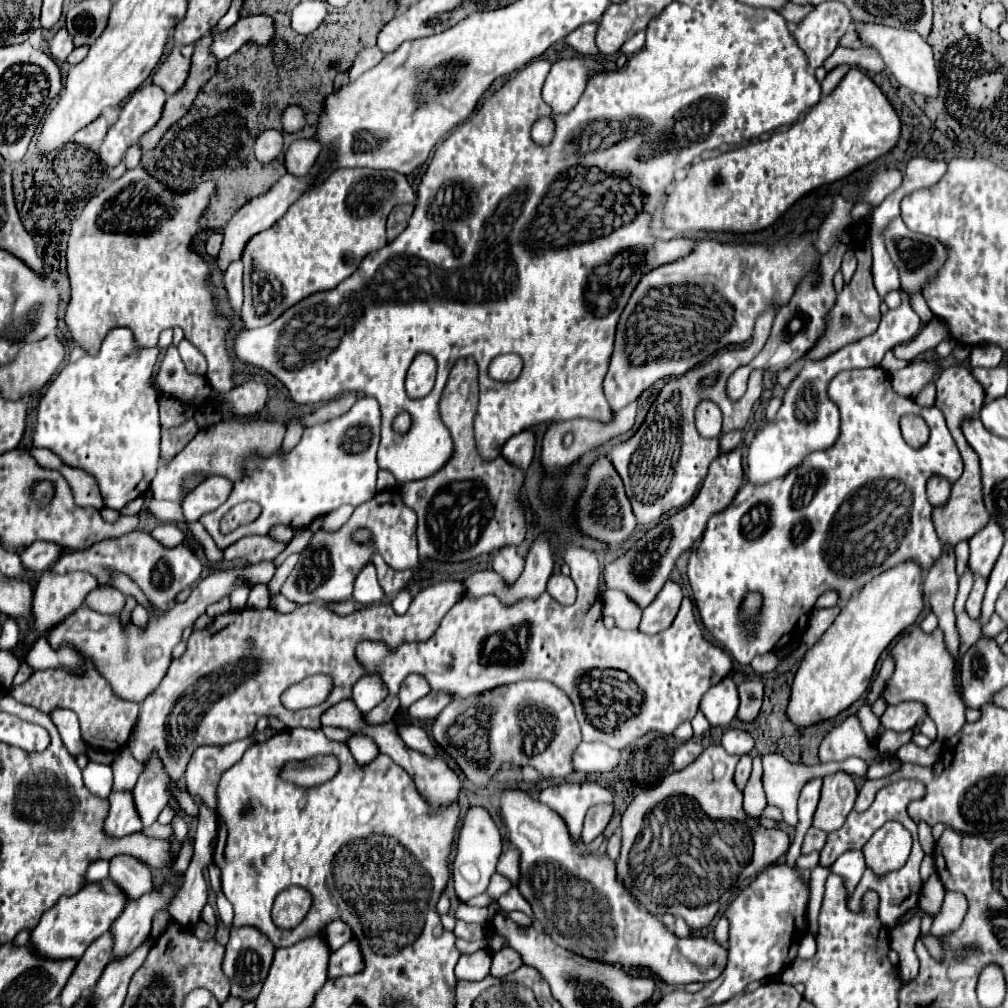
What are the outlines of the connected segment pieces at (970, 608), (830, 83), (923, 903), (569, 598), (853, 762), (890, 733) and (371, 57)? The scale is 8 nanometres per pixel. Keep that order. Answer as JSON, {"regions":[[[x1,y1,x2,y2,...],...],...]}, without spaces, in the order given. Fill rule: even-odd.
{"regions":[[[976,578,976,580,974,580,974,586,972,586,972,592,970,592,968,600,966,600,966,614,968,614,972,620,978,620,978,618,980,618,980,608,982,608,984,590,986,590,986,578]],[[838,66,838,68,834,68,826,78,824,78,824,82,822,82,822,96,828,96,838,84,840,84,840,80,848,74,848,66]],[[932,874,932,876,926,880,926,884,924,884,922,892,920,892,920,900,918,900,920,908,922,908,924,912,936,916,938,910,940,910,940,906,942,906,944,892,946,892,946,890,944,890,944,886,942,886,938,874]],[[554,574,548,580,548,594,560,604,572,604,577,597,577,588,570,576]],[[766,754,762,756,762,786,768,798,768,804,778,806,784,814,784,822,788,826,796,826,798,816,796,816,796,804,798,804,798,796,802,786,810,780,810,778,824,778,826,774,836,774,838,770,846,770,850,776,858,776,864,778,868,764,862,758,848,758,846,762,830,762,830,764,816,764,816,766,804,766,804,764,792,764,788,762,782,754]],[[884,730,878,738,878,752,882,758,888,758,888,756,894,756,896,750,900,746,904,746,906,742,910,742,912,738,912,730,906,730,906,732,894,732,894,730]],[[374,46,374,48,364,48,356,60,354,60,354,66,350,68,350,80,356,80,360,74,364,74,366,70,374,68,380,60,384,58,384,54]]]}

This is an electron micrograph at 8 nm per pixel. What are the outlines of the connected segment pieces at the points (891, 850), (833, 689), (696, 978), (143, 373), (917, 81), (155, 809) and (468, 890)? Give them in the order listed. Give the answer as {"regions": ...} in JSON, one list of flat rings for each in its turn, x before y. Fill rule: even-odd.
{"regions":[[[886,822,862,848,866,866,882,878,884,874,898,870,906,864,912,838,900,822]],[[914,562,898,564,870,580,844,606,822,638,808,648,790,688,786,716,796,728,808,728,834,718,854,704,870,686,874,666,884,648,914,620,924,608,922,570]],[[504,790,500,796,500,812,508,826,510,840,520,850,522,856,518,890,532,904,534,918,544,926,544,932,550,934,550,938,558,946,592,960,602,960,610,964,620,962,626,970,644,966,672,986,686,986,690,982,706,984,722,974,722,970,726,968,728,950,718,942,714,942,712,934,696,936,696,940,692,940,692,938,676,938,672,932,668,932,664,924,656,916,640,908,630,896,630,892,626,892,626,888,618,882,616,862,612,862,608,856,598,856,598,854,586,856,578,852,580,842,574,842,570,838,564,820,558,814,554,814,554,810,546,808,544,804,530,798,522,790]],[[128,328,110,330,106,340,126,350,118,356,124,364,120,366,118,362,112,374,106,374,106,354,84,356,74,364,66,364,40,398,32,442,36,448,48,448,58,454,66,466,94,476,104,504,120,510,134,498,144,496,156,474,156,452,160,452,158,390,152,382,156,362,146,366,140,360,128,360,146,358,146,348,136,350]],[[854,22,854,30,862,42,862,46,870,46,874,48,882,60,886,62,886,68,894,74,894,78,906,86,912,92,924,94,928,98,938,96,938,68,932,56,932,48,928,46,928,42,910,32,910,30,902,30,902,28,888,28,888,26,878,26,878,24,870,24,870,22]],[[152,758,150,762,144,764,144,772,132,790,134,806,138,810,138,816,144,828,154,824,162,808,168,806,170,802,170,796,166,790,168,784,170,784,170,778,166,770,162,770,162,762,158,758]],[[470,808,462,822,462,830,458,836,458,846,456,846,456,858,452,864,454,888,462,902,466,902,472,896,484,894,484,890,488,888,490,876,496,872,496,862,500,854,502,854,502,836,494,820,484,808]]]}

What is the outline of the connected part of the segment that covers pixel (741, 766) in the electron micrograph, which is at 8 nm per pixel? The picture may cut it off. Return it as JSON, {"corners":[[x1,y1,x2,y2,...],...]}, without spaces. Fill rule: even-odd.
{"corners":[[750,754,740,756,740,762,738,762,736,774,734,774,734,782,736,782,738,790,744,790,746,780,748,780,748,776,750,776,750,770,752,770,752,756,750,756]]}

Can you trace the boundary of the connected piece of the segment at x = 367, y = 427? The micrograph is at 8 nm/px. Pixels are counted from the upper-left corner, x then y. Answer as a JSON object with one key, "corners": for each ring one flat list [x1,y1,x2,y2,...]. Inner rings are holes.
{"corners":[[362,396,346,414,324,424,306,426,300,442,288,454,282,454,282,448,278,448,276,454,270,456,254,454,244,462,242,478,232,482,232,492,228,500,200,518,202,526,208,530,216,546,224,550,244,536,268,534,274,524,284,524,300,530,310,526,316,518,340,508,342,504,350,504,356,508,368,502,376,492,376,450,380,442,380,426,378,402,370,396],[246,500,258,502,262,506,260,518,252,524,240,526,232,534,220,534,222,516,232,506]]}

